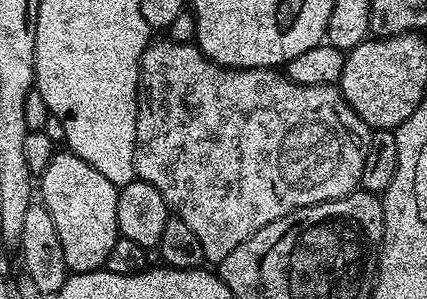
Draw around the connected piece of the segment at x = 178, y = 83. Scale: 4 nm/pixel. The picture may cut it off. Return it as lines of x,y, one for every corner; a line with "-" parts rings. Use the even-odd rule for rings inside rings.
163,37
160,43
158,41
152,42
143,50
143,56
139,62
139,116
137,117
137,141
135,142
135,174
149,185
153,185
153,189
157,189
157,193
161,193
161,197
167,202
168,212
174,218
185,221
185,225
189,225
189,229
193,229
193,233
197,233
197,241
201,241
203,257
208,264
218,265
222,259
229,257
229,253
233,253
233,249
237,249
237,245
241,245
241,241
253,237
253,233
257,233
257,229
265,229
265,225
269,225
273,221
277,221
302,207
312,207
318,203
340,199
349,194
350,191
356,190
361,181
361,173
365,169
365,157
369,153
371,133
372,128
368,127
365,121
361,121
361,117
357,117
357,113
353,113
353,109
347,104
343,94
339,92
338,86
297,85
292,79
287,78
282,70
270,67
223,67
220,63
214,63
212,59
207,59
203,56
203,52
199,50
194,42
174,43
169,37

